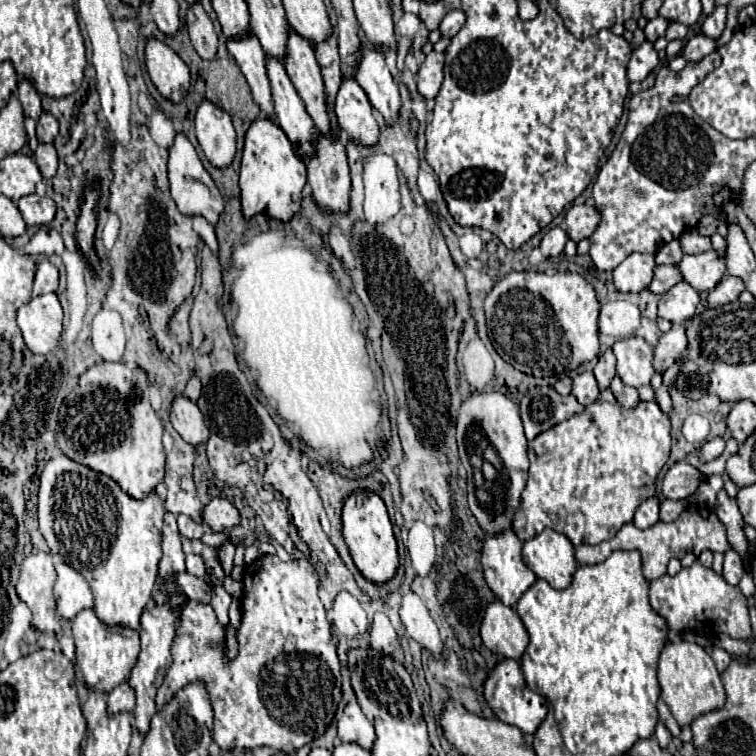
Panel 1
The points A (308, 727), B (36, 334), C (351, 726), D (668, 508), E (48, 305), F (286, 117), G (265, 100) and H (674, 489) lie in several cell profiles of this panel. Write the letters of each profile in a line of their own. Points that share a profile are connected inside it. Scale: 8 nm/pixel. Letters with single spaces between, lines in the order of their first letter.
A
B E
C
D
F
G
H

